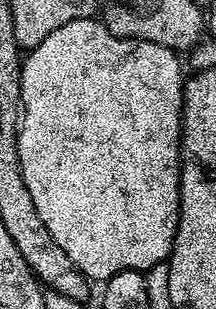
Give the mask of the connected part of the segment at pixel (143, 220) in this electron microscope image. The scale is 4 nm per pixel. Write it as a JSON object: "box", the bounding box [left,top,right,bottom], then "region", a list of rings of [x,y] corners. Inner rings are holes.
{"box":[17,17,186,283],"region":[[[93,17],[80,18],[51,32],[34,49],[24,54],[21,62],[21,104],[19,106],[19,128],[17,130],[17,150],[23,183],[31,191],[35,211],[43,219],[43,227],[63,247],[67,259],[90,282],[104,283],[119,275],[119,271],[139,269],[148,271],[161,262],[168,262],[173,249],[177,224],[181,214],[181,108],[185,98],[186,74],[181,74],[182,58],[176,52],[159,43],[136,41],[130,37],[116,37],[107,26]]]}

